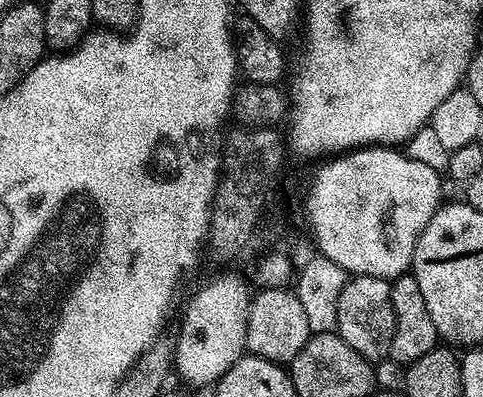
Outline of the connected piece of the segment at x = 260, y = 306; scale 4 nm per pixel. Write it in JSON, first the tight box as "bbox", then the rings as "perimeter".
{"bbox":[244,287,312,366],"perimeter":[[[289,287],[263,288],[255,293],[250,305],[244,308],[245,351],[249,355],[270,360],[273,364],[289,366],[296,354],[304,350],[304,342],[308,342],[312,335],[308,318],[304,315],[304,306],[300,306],[300,298]]]}

